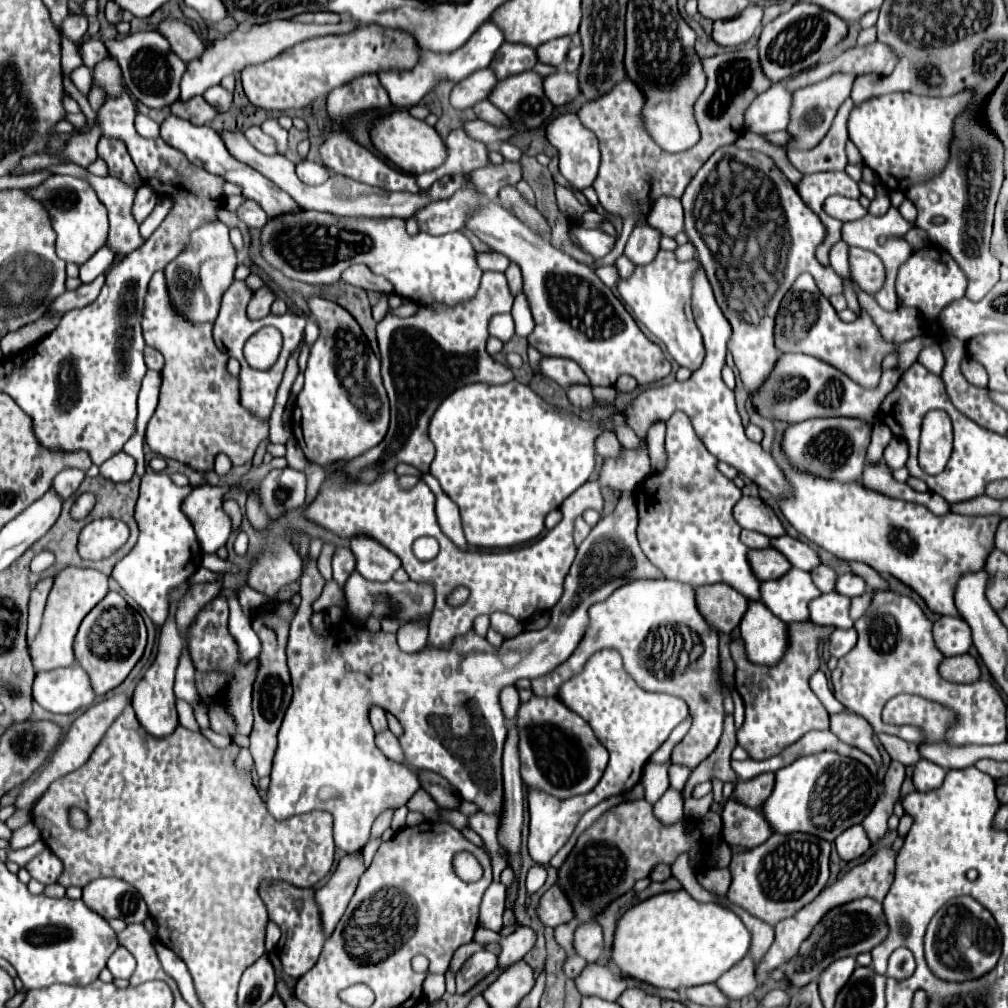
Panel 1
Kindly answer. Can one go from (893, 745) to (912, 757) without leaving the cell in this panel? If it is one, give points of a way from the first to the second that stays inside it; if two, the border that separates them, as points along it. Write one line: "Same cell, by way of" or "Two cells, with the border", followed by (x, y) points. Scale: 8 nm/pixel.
Same cell, by way of (903, 752)

